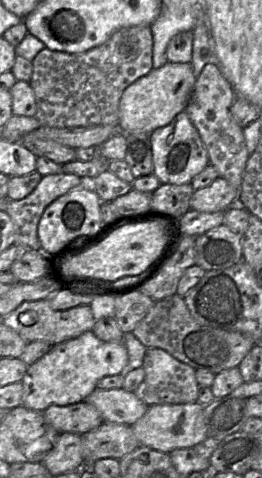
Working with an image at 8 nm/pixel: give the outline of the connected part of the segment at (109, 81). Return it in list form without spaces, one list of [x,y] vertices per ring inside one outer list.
[[[151,26],[122,28],[103,44],[82,53],[42,49],[32,60],[30,85],[35,94],[35,117],[43,126],[76,128],[95,125],[118,127],[119,103],[124,90],[152,69]]]

